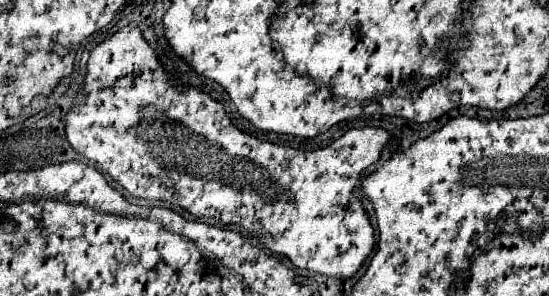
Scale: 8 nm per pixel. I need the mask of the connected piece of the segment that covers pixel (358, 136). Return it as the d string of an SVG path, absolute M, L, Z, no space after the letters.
M128 25L128 27L120 29L118 33L108 37L104 43L100 43L96 49L92 49L90 59L88 59L88 75L86 75L84 89L76 97L76 105L66 115L66 137L78 153L86 153L88 161L96 163L104 173L108 173L116 183L120 183L120 187L124 187L130 195L140 197L140 199L148 199L148 201L166 201L166 203L182 207L184 211L190 211L196 217L214 217L214 219L218 219L226 225L242 227L242 229L250 231L252 235L256 235L264 243L264 247L272 249L274 253L280 253L280 255L288 257L294 267L310 269L310 271L316 271L320 275L328 275L328 277L350 279L360 269L360 265L366 261L366 257L372 253L372 247L374 247L374 241L376 241L374 239L374 229L368 221L368 215L366 215L362 203L358 201L356 189L358 189L362 171L378 161L382 147L388 143L388 139L390 139L388 131L384 131L380 127L350 129L340 139L336 139L332 145L328 145L324 149L316 149L316 151L298 151L298 149L290 149L290 147L274 145L270 141L256 139L256 137L236 129L232 125L232 121L228 119L228 115L224 113L222 105L218 101L214 101L212 97L208 97L206 93L202 93L194 87L176 87L176 85L172 85L170 75L162 69L156 53L144 41L142 31L136 25Z

